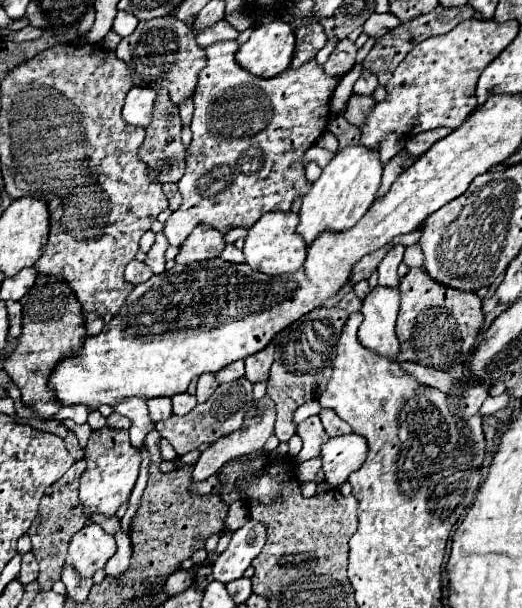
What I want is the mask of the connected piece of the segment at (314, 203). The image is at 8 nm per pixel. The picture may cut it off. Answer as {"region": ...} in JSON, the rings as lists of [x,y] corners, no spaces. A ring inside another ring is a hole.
{"region":[[[362,145],[338,151],[334,159],[328,163],[328,167],[324,167],[320,179],[312,183],[312,189],[302,199],[298,233],[304,237],[306,245],[310,245],[316,239],[316,235],[322,235],[324,231],[340,233],[354,227],[360,221],[360,217],[368,211],[368,207],[374,203],[380,187],[380,177],[382,163],[378,151]]]}

